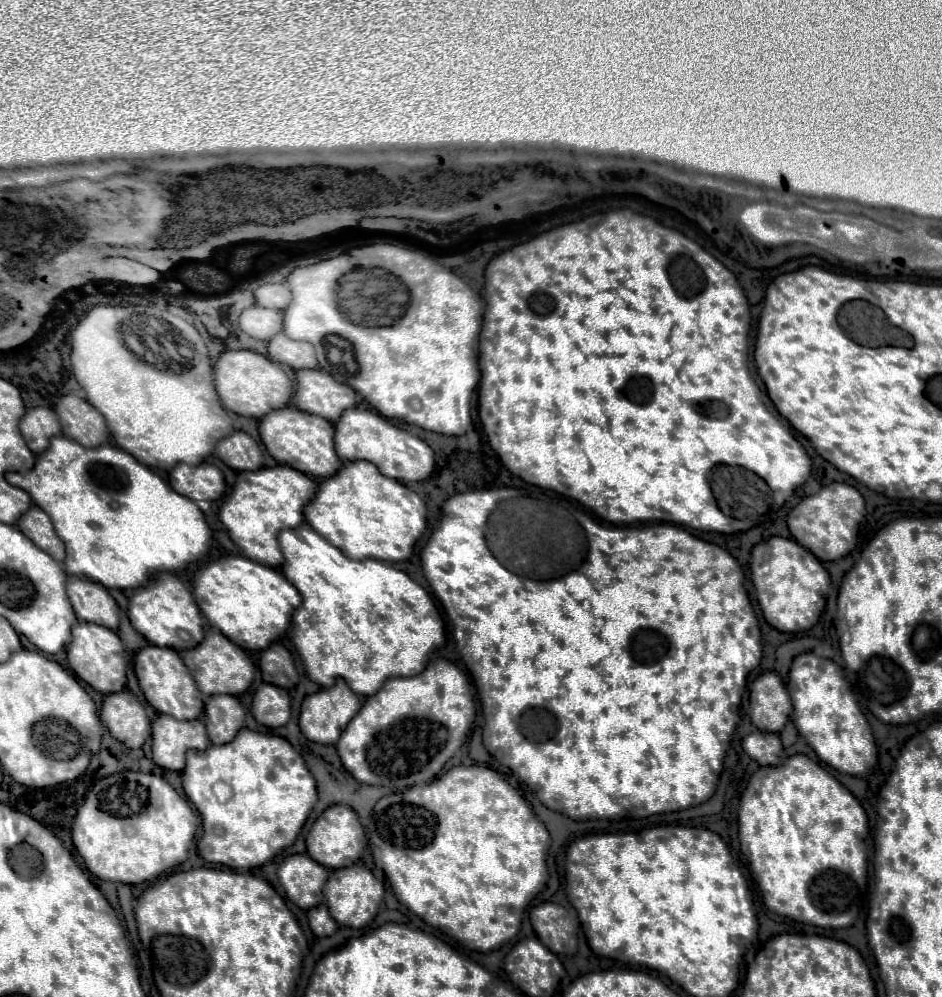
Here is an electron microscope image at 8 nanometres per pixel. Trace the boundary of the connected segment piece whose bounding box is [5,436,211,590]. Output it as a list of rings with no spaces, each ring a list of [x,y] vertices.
[[[55,436],[51,448],[37,456],[35,466],[27,474],[7,472],[5,480],[29,492],[33,502],[51,518],[57,536],[65,544],[65,570],[73,576],[99,582],[105,588],[139,588],[161,572],[175,572],[209,554],[211,530],[197,504],[173,492],[167,482],[121,448],[83,448],[75,440]]]

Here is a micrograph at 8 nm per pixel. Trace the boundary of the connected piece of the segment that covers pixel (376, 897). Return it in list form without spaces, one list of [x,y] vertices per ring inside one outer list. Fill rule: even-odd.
[[[349,866],[349,868],[339,868],[331,870],[329,880],[325,884],[325,900],[331,916],[349,928],[363,928],[367,922],[371,922],[378,910],[384,896],[384,885],[377,880],[365,866]]]

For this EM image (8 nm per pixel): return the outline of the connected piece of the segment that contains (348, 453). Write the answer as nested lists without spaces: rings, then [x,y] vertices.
[[[351,408],[349,412],[341,414],[339,422],[335,422],[335,450],[343,462],[345,460],[373,462],[381,470],[381,474],[395,478],[403,484],[429,478],[435,466],[433,450],[423,440],[409,434],[407,430],[397,428],[377,412],[363,408]]]

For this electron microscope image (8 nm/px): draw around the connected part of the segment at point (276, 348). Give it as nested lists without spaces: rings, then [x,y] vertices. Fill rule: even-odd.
[[[277,334],[269,342],[269,358],[279,364],[287,364],[293,370],[301,368],[317,368],[315,348],[309,342],[297,342],[287,338],[285,334]]]

